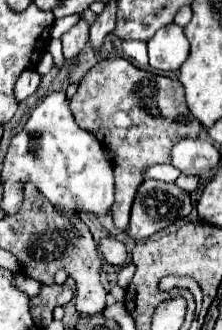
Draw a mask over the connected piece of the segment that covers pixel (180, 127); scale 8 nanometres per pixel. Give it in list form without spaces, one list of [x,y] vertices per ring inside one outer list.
[[[123,57],[103,59],[89,69],[71,99],[71,111],[81,129],[93,133],[101,145],[115,151],[115,203],[111,205],[111,217],[121,231],[129,225],[133,195],[143,181],[141,171],[157,163],[171,163],[171,147],[179,139],[195,139],[203,131],[203,125],[187,109],[185,89],[179,79],[137,69]]]

